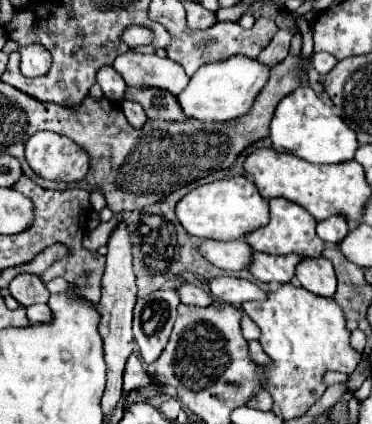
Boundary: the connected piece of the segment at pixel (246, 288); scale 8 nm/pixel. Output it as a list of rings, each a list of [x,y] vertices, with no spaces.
[[[214,277],[208,281],[208,289],[214,299],[230,305],[242,305],[244,301],[260,301],[266,295],[258,285],[234,277]]]

